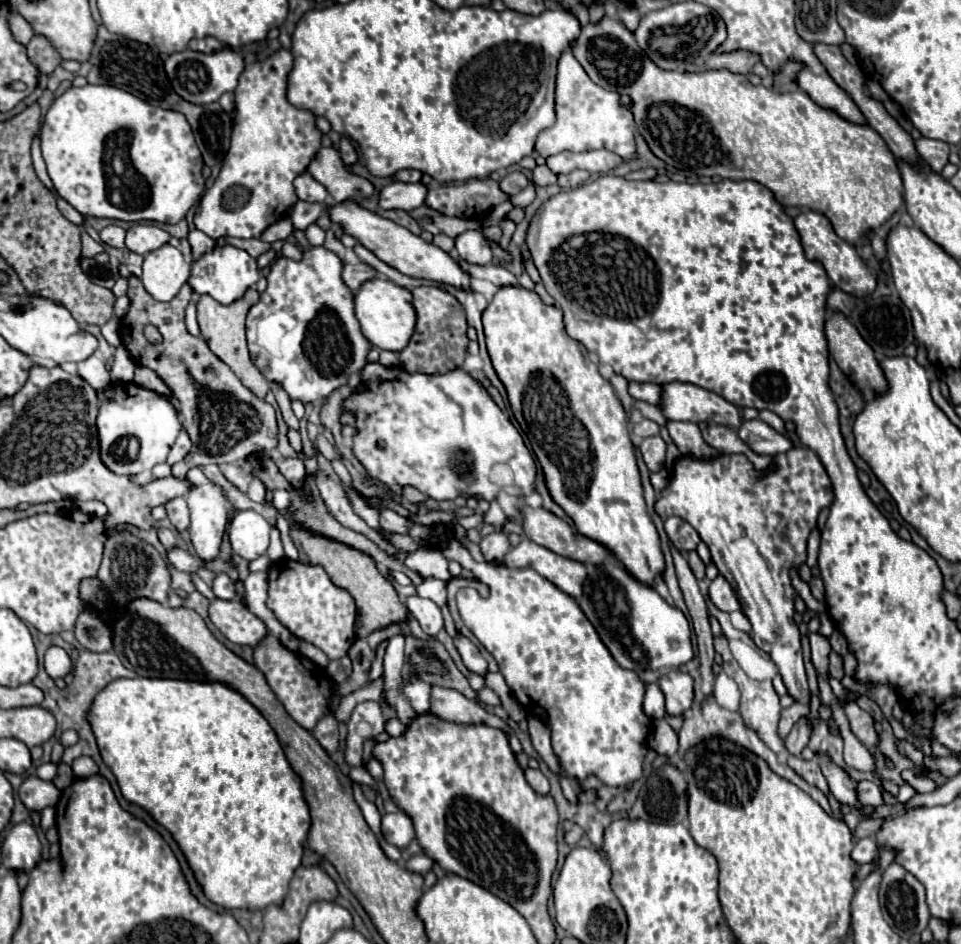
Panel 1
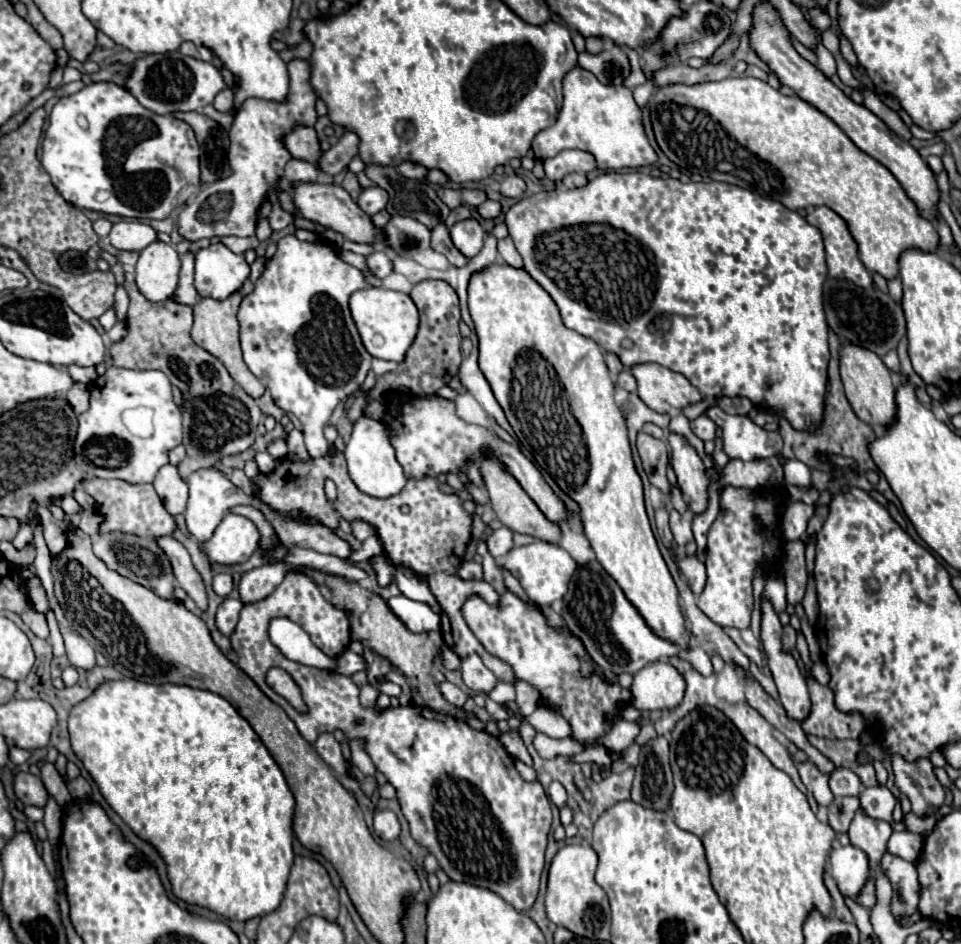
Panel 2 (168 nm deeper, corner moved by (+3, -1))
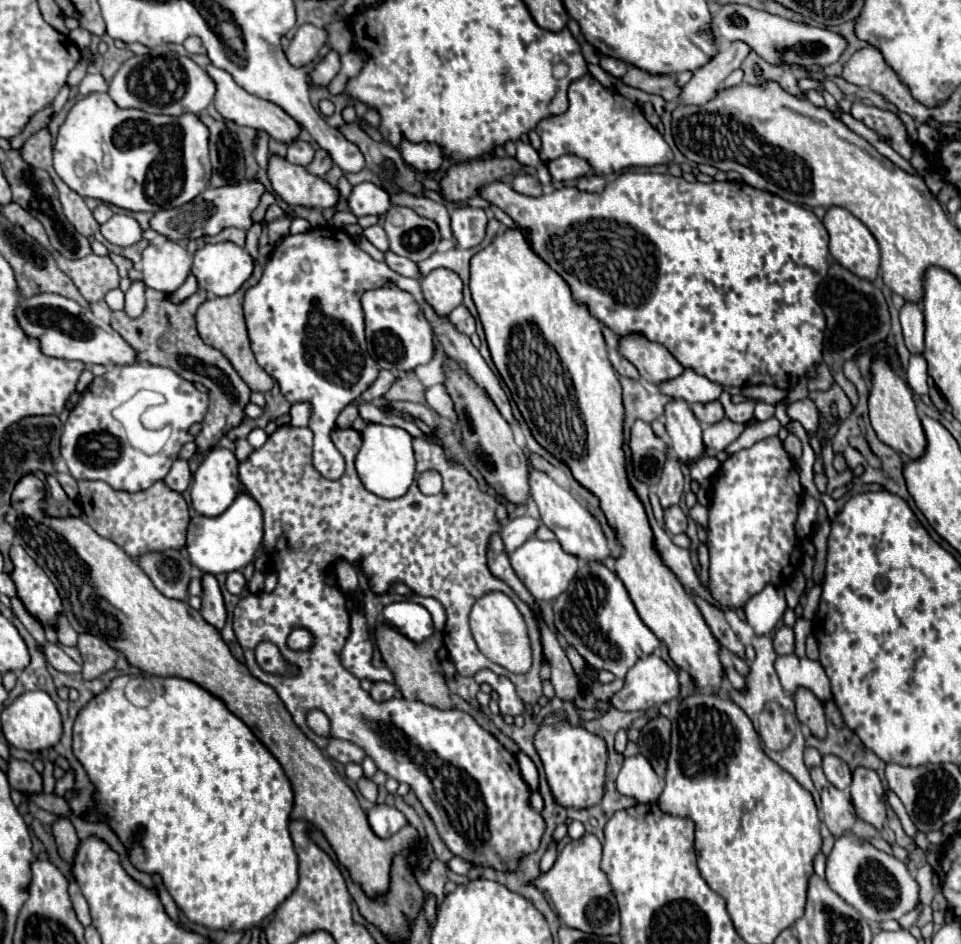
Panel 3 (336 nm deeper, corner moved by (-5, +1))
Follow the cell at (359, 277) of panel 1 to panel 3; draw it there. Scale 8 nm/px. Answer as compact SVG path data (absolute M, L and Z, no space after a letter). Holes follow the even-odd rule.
M390 250L384 252L384 262L386 262L394 272L398 272L398 274L402 274L402 276L422 278L420 272L416 270L416 264L414 264L412 260L408 260L408 258L400 258L398 254L392 254Z

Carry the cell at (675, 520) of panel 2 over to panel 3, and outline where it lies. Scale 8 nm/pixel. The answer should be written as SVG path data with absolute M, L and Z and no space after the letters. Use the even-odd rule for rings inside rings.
M670 506L664 512L664 520L666 520L666 530L670 536L686 532L686 528L688 528L688 518L680 506Z

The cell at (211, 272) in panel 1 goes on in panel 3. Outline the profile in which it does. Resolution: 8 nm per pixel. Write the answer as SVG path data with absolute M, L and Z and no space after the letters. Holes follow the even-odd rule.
M232 242L206 244L194 254L192 274L198 278L200 288L212 292L214 296L234 294L250 276L254 260Z

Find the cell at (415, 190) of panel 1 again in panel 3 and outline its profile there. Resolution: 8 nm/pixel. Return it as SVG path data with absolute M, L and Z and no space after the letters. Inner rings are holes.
M364 182L364 184L358 184L352 188L348 206L350 206L350 212L360 218L366 214L376 214L376 216L386 214L388 208L392 206L392 202L384 188L372 184L372 182Z

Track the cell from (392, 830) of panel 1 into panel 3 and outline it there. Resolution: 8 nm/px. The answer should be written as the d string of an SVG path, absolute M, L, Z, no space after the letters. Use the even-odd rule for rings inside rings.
M378 804L368 812L368 822L372 826L372 830L380 836L380 838L390 838L392 834L396 834L402 826L406 826L406 818L400 810L396 810L394 806L384 806Z

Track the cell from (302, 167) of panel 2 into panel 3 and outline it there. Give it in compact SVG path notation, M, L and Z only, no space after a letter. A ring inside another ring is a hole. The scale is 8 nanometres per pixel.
M294 142L292 146L288 146L288 154L286 154L286 160L292 162L292 164L298 164L298 166L308 166L314 158L314 150L308 142Z

